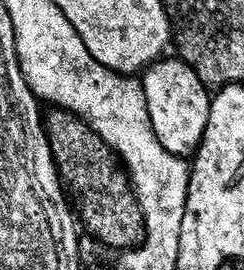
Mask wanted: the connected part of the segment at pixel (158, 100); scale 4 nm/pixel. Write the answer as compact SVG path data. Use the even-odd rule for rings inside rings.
M164 56L151 62L140 78L146 95L150 126L162 146L175 156L191 157L206 130L211 95L190 65L176 56Z

